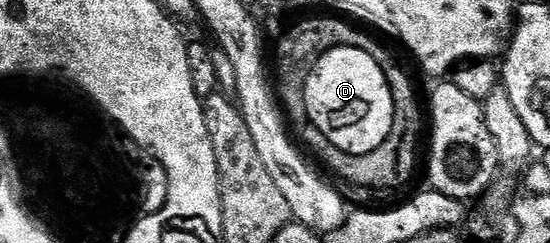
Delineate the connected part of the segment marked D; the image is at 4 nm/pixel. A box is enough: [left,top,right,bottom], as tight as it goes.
[303,47,395,157]

